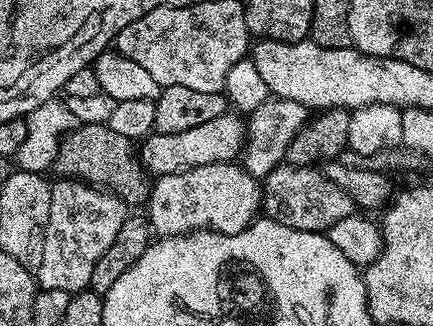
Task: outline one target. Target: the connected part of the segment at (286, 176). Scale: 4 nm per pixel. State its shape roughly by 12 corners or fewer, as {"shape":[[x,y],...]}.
{"shape":[[280,164],[261,210],[317,234],[356,213],[322,169]]}

